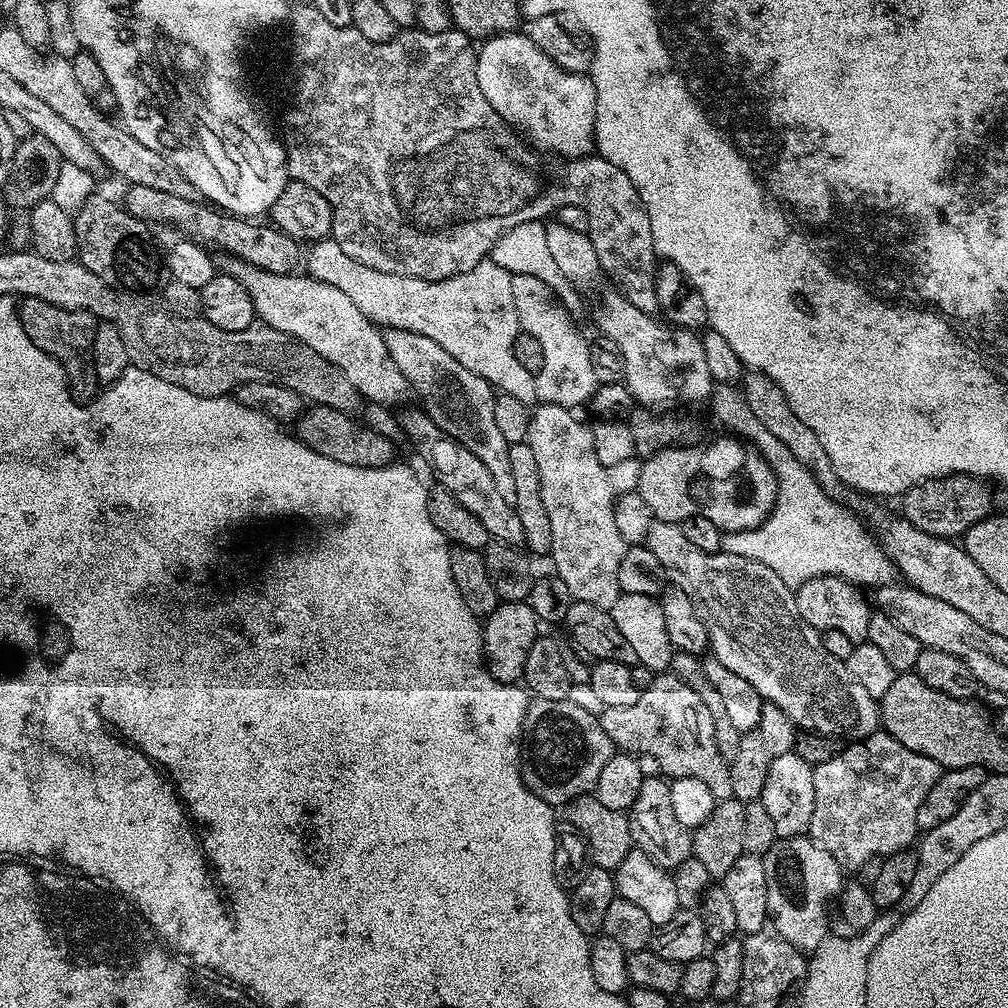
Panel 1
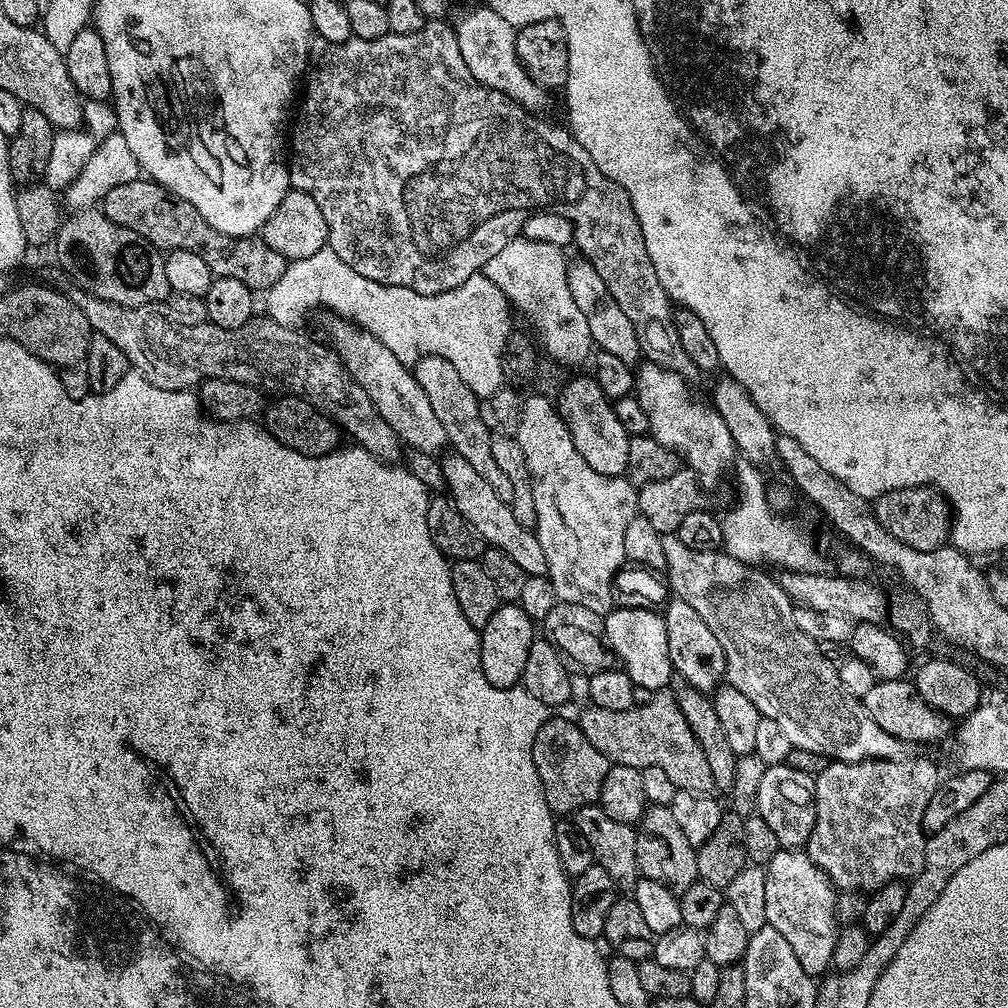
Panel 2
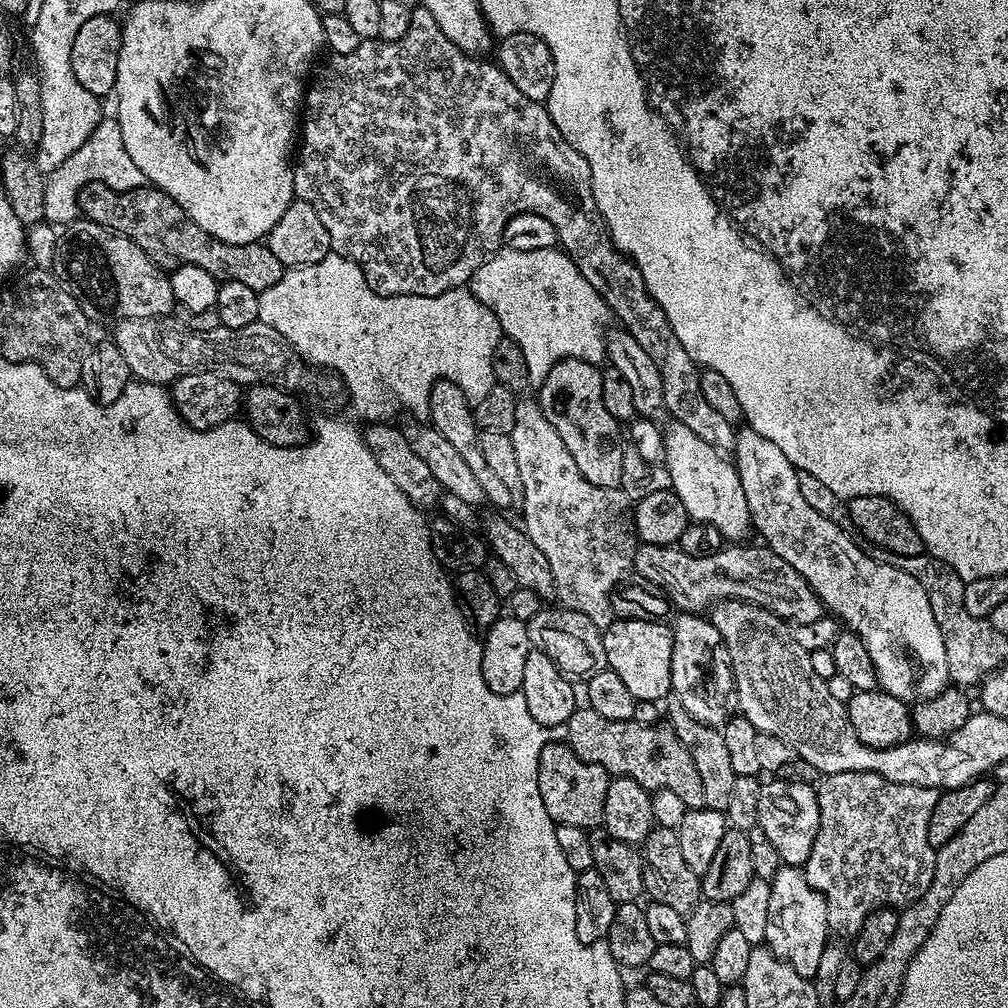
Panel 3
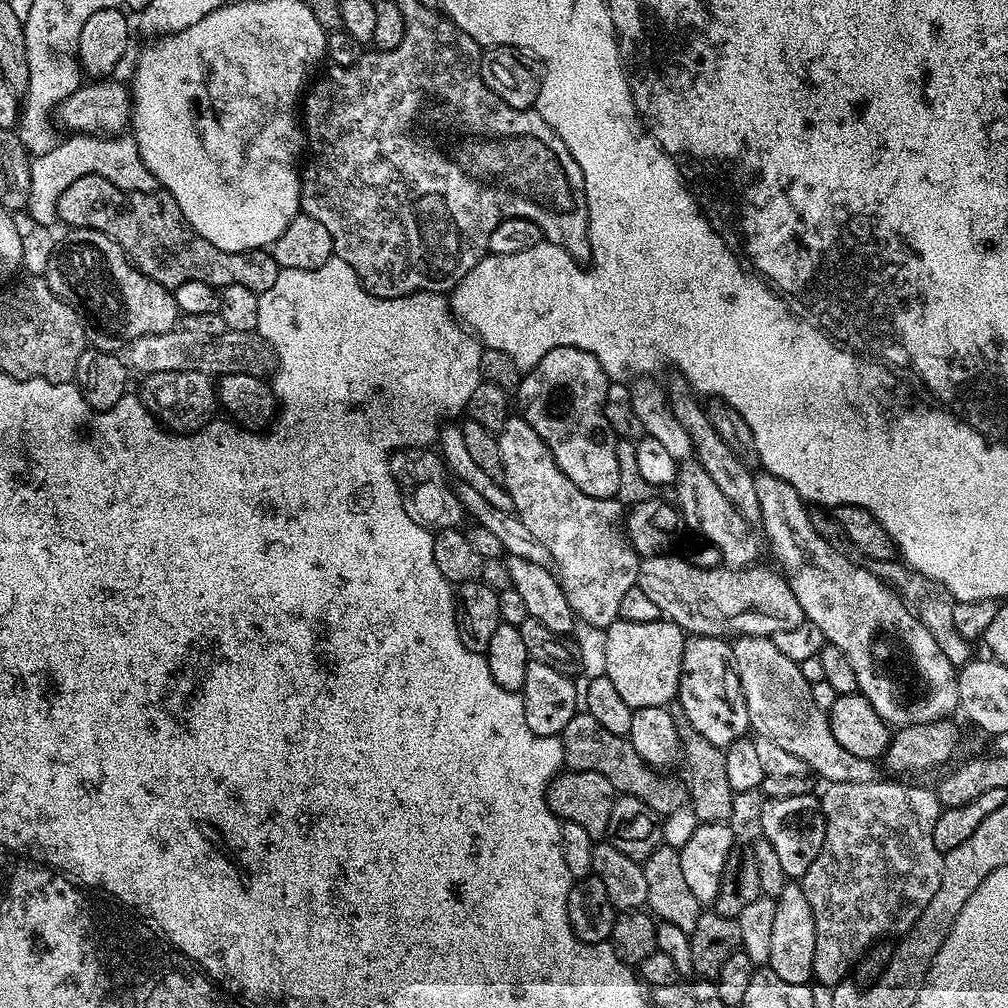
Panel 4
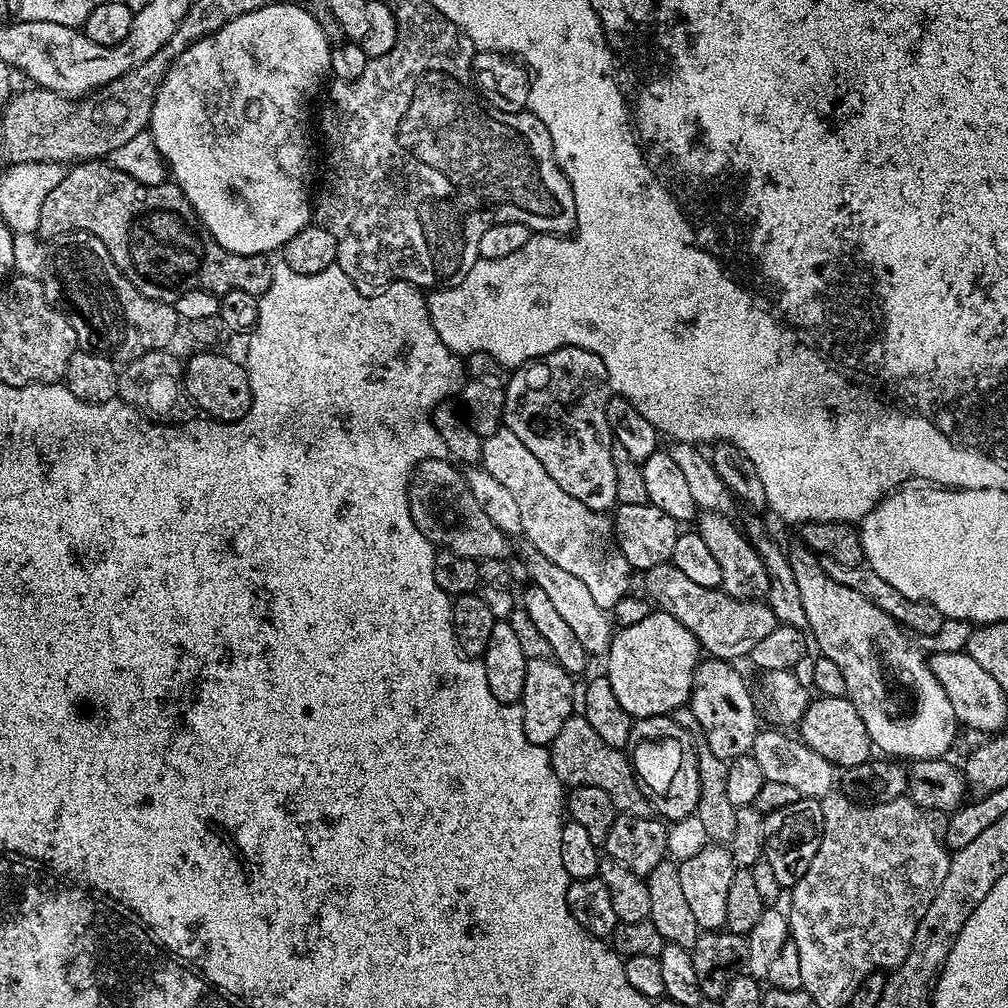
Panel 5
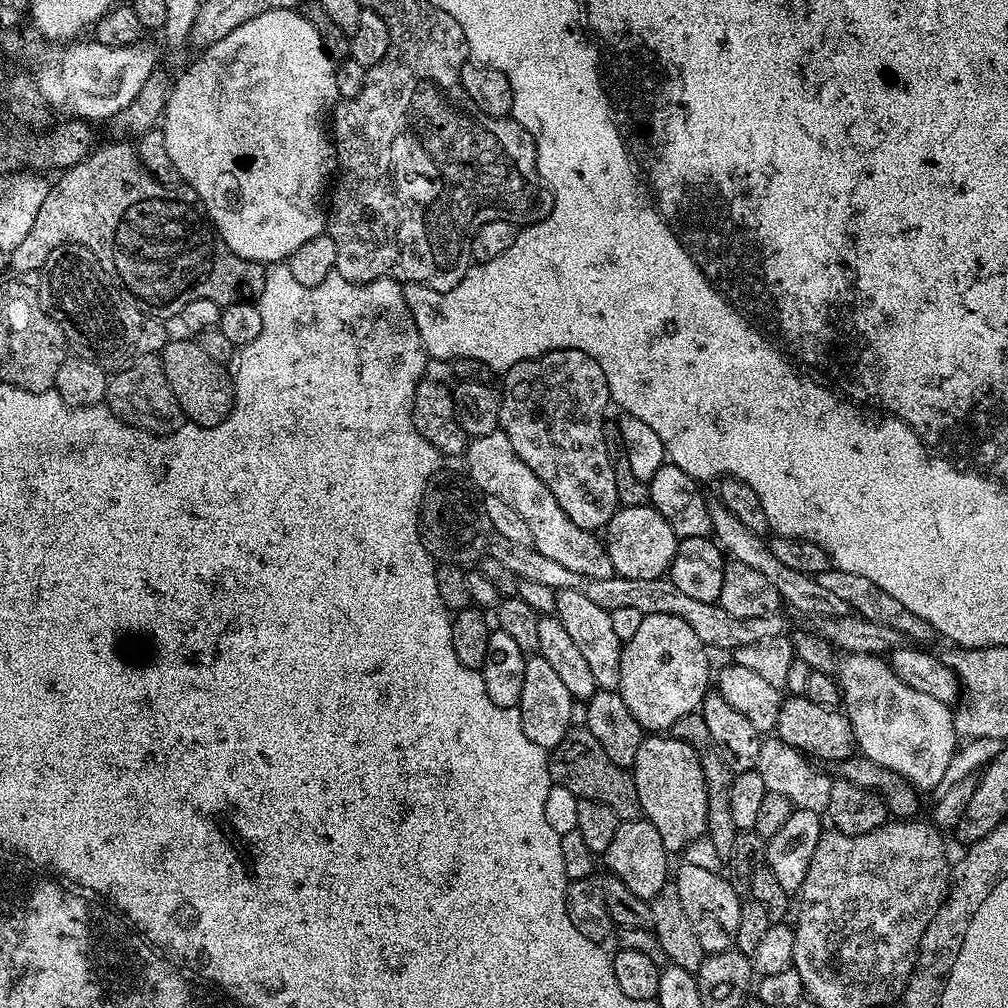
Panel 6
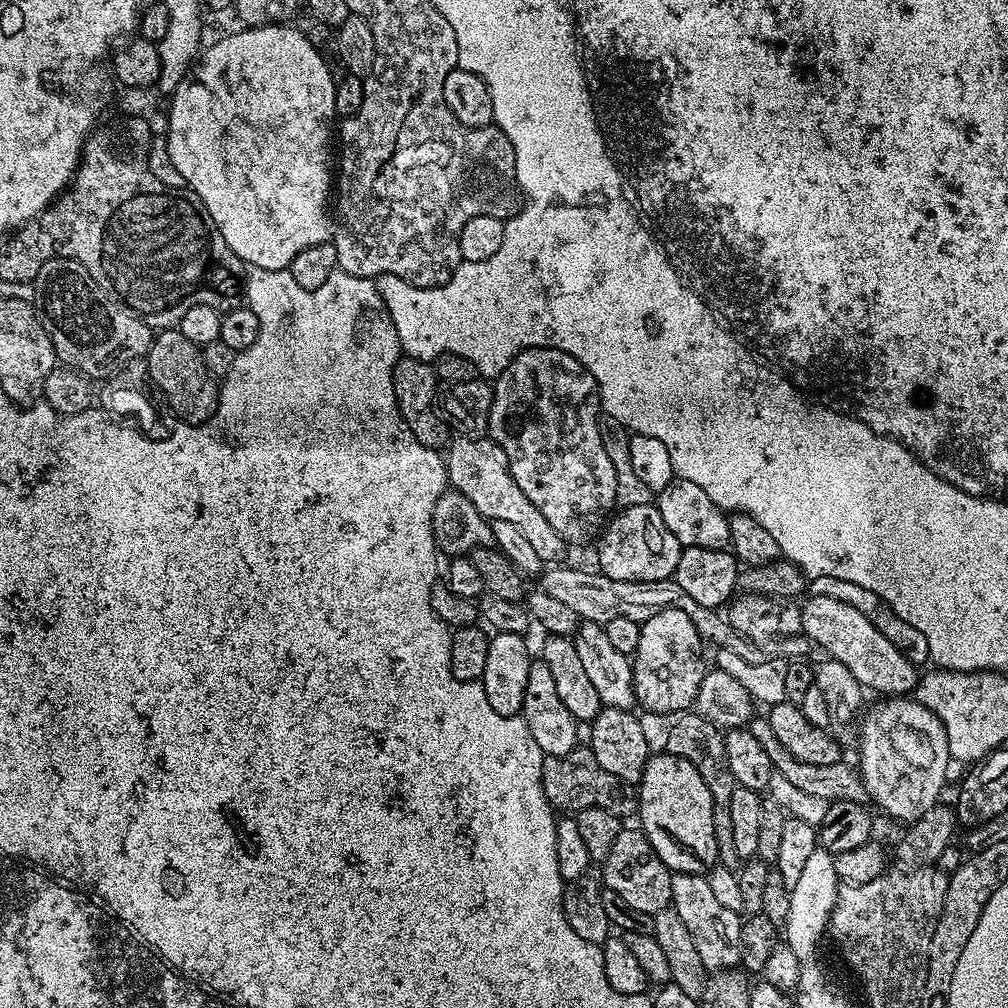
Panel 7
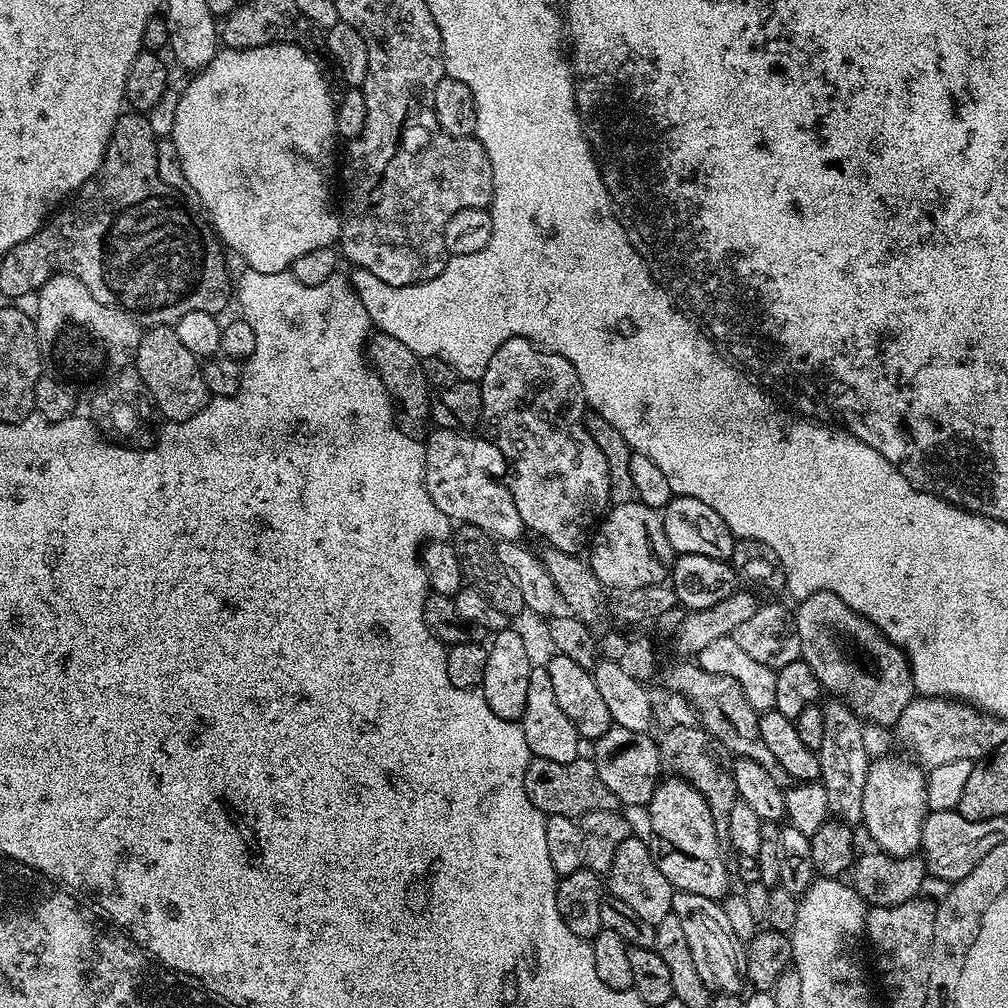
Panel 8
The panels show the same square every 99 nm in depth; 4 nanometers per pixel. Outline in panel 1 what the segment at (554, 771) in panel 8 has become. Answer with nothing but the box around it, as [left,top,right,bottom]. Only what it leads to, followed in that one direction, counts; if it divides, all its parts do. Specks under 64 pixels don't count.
[598,674,734,801]

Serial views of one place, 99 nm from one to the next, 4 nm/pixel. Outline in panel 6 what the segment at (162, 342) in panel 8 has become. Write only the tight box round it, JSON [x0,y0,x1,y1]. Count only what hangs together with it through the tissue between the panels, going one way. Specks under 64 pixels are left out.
[159,339,232,428]

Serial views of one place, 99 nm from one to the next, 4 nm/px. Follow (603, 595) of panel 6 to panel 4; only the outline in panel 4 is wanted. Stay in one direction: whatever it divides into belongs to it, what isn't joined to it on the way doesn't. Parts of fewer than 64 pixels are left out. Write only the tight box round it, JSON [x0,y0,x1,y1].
[388,447,466,533]

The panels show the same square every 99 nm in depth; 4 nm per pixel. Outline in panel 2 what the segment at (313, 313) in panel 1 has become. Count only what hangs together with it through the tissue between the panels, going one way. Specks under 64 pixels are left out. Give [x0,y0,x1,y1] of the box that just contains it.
[328,318,449,456]

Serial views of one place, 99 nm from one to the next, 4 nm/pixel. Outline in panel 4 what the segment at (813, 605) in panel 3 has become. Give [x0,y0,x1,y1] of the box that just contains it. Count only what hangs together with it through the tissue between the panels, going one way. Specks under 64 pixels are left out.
[638,554,805,637]

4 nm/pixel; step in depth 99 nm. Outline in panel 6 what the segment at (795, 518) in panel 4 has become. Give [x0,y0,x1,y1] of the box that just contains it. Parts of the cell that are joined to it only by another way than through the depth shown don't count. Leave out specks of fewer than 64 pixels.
[838,654,958,790]

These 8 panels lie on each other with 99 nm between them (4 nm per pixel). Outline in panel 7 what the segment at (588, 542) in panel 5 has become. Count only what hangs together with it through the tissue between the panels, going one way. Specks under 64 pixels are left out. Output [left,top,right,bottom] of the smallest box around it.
[446,435,566,562]

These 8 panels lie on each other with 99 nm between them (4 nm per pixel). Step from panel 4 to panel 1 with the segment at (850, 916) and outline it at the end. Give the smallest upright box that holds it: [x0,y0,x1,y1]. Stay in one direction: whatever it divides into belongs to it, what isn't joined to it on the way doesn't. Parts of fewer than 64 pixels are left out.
[807,730,941,869]

